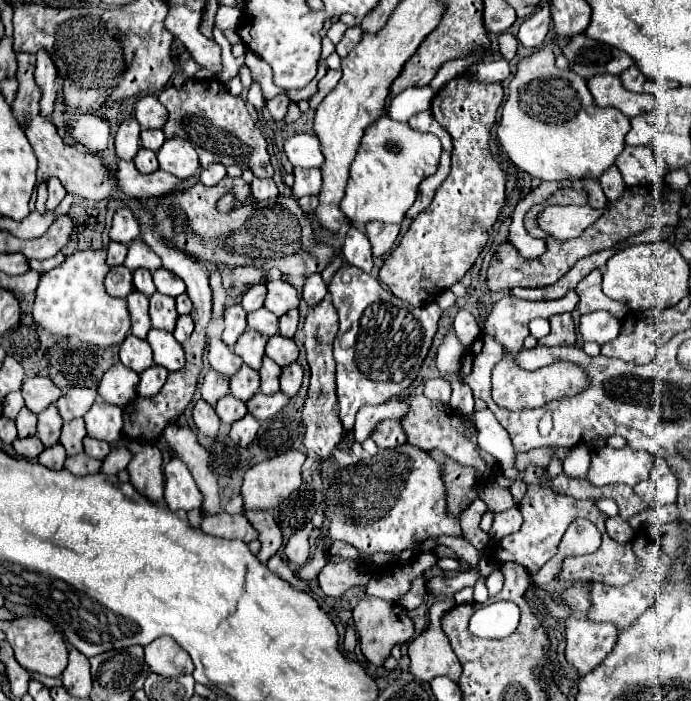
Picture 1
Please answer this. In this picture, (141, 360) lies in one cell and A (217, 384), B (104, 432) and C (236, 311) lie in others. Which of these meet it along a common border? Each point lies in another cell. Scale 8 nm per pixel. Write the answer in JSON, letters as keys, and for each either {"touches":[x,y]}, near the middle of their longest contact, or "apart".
{"A":"apart","B":"apart","C":"apart"}

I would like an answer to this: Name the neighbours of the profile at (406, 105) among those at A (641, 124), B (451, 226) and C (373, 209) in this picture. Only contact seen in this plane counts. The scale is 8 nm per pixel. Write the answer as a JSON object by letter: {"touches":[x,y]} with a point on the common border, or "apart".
{"A":"apart","B":{"touches":[432,100]},"C":{"touches":[395,119]}}

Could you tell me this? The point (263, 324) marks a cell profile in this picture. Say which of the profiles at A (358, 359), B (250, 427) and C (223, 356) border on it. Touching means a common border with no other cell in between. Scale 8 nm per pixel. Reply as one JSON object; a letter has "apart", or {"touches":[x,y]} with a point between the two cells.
{"A":"apart","B":"apart","C":"apart"}

